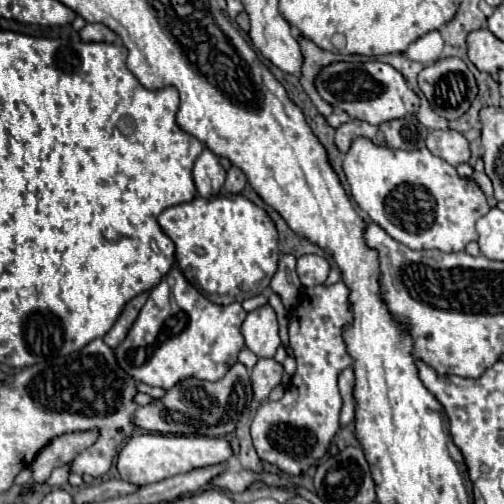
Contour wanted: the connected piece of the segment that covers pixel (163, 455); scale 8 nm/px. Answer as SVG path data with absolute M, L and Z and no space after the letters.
M132 435L118 453L118 473L124 481L134 485L156 483L192 469L220 465L232 457L232 447L222 437L202 435Z

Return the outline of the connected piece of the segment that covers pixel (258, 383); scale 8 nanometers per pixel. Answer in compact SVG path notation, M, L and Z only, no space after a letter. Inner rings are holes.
M258 359L256 367L250 373L250 383L256 401L266 401L270 391L282 381L284 367L274 359Z

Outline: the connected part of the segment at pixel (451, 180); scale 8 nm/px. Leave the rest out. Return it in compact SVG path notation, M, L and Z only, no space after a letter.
M358 137L344 157L344 173L364 215L410 249L464 251L470 241L478 239L476 221L490 211L478 183L460 177L456 167L432 155L426 147L416 151L386 149Z

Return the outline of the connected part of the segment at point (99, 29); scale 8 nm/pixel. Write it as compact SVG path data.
M86 23L80 31L82 41L98 41L98 43L118 43L118 35L102 23Z

